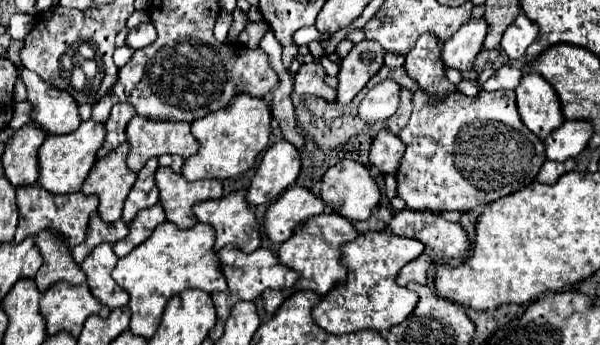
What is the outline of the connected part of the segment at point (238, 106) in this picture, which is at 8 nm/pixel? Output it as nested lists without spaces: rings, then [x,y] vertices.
[[[249,94],[233,98],[233,102],[229,102],[227,108],[207,114],[205,118],[191,124],[193,136],[201,142],[201,148],[197,154],[185,160],[181,174],[187,180],[203,180],[203,178],[225,180],[247,172],[255,164],[259,152],[263,152],[269,144],[271,122],[273,122],[271,108],[263,98],[253,98]]]

